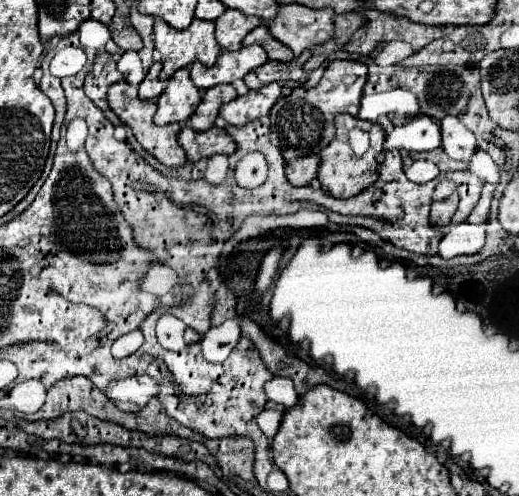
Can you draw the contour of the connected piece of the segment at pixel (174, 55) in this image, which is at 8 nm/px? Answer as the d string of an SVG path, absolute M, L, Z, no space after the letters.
M155 19L153 31L155 31L155 49L161 53L161 63L163 63L163 69L159 73L161 81L169 79L177 69L189 67L193 61L201 61L205 67L211 67L217 61L217 57L221 55L221 45L217 45L215 23L213 21L193 19L193 23L187 29L177 31L177 29L169 27L165 21Z

